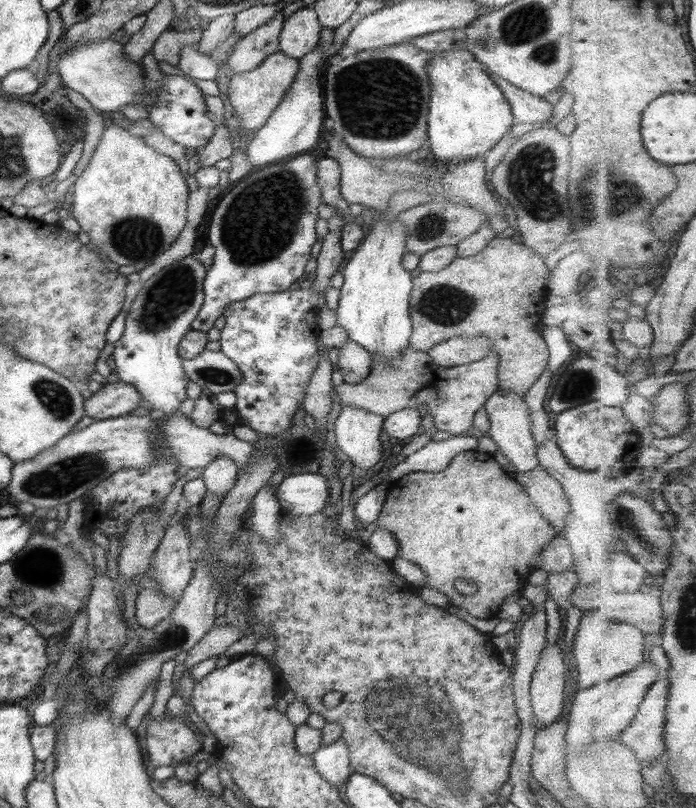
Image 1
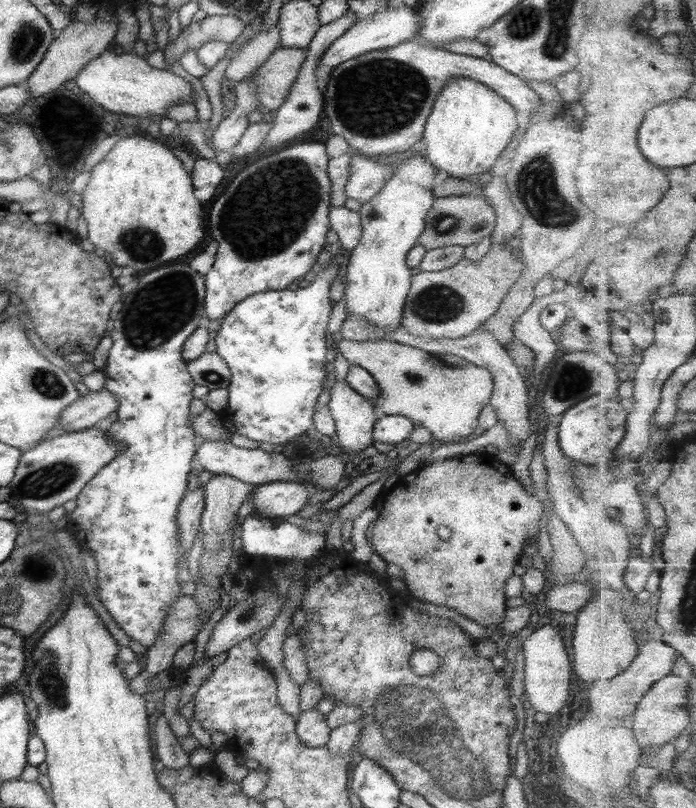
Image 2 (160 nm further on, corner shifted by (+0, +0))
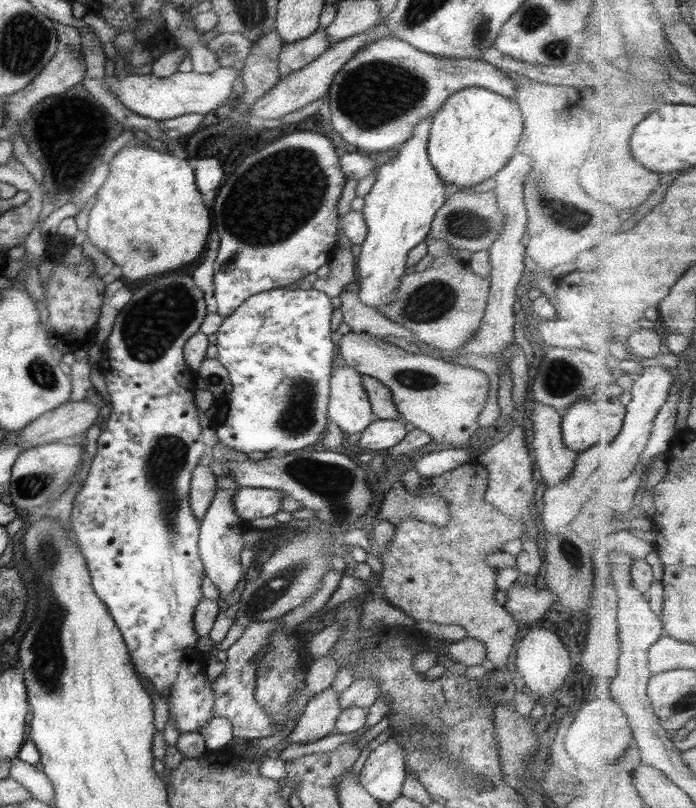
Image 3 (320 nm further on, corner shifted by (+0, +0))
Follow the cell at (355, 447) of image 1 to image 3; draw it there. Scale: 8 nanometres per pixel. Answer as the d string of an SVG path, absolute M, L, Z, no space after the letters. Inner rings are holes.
M344 365L332 368L329 382L329 401L327 402L328 421L335 424L341 431L347 434L361 433L375 420L371 413L367 394L361 388L361 379L354 368Z

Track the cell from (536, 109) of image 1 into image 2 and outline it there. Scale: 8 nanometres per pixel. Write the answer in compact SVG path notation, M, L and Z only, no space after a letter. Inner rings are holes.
M409 39L395 47L365 52L330 70L323 116L331 122L334 134L342 136L361 154L393 154L411 146L421 146L426 118L436 96L448 80L468 78L505 99L523 119L540 103L523 79L489 60L454 54Z

